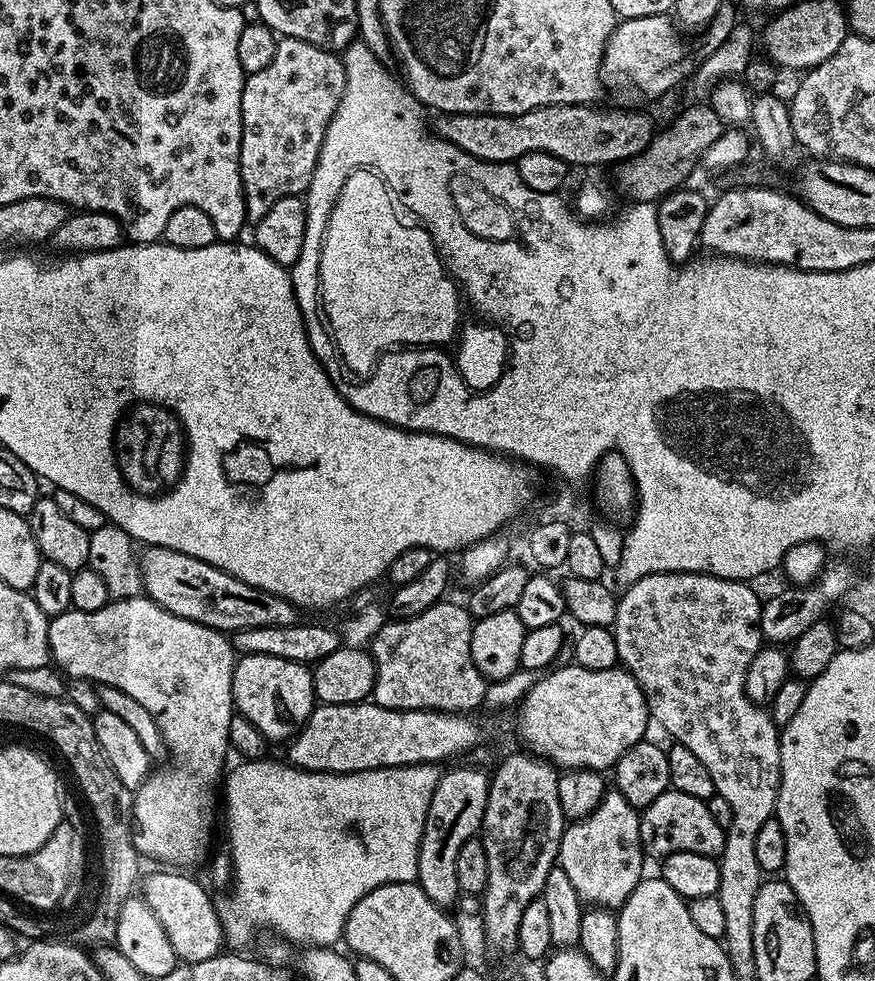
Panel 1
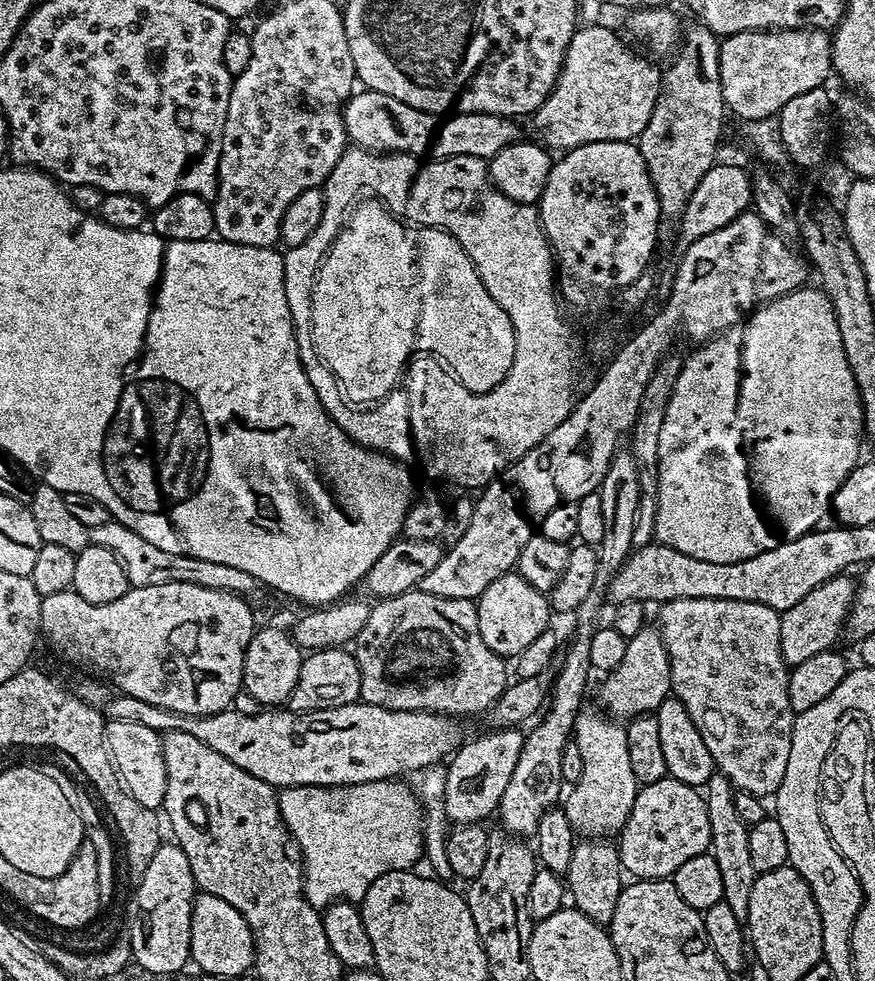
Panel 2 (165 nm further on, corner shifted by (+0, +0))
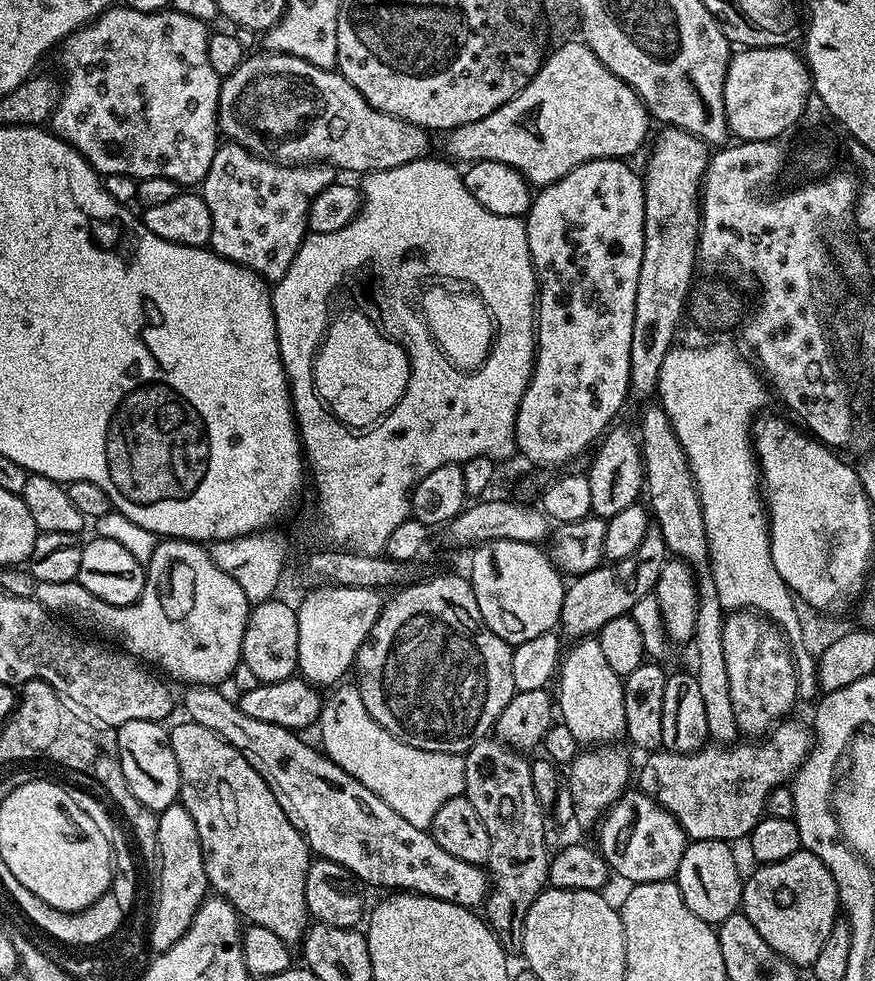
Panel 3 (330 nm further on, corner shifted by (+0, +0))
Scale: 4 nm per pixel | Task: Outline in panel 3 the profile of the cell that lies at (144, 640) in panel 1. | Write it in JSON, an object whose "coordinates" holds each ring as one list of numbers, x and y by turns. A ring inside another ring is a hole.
{"coordinates":[[161,539,151,560,147,561,144,589,135,604,114,606,97,600,90,594,90,590,83,588,76,580,61,584,42,582,36,584,34,590,34,599,47,612,63,618,69,625,80,630,88,630,84,628,92,628,96,624,98,631,113,636,117,640,113,641,129,656,137,657,149,665,157,664,152,666,161,673,169,672,176,680,184,680,185,685,223,685,223,680,225,683,242,662,240,651,242,638,246,634,250,605,246,594,242,594,242,586,236,581,236,577,222,574,222,570,214,566,212,553,203,543,194,540]]}

